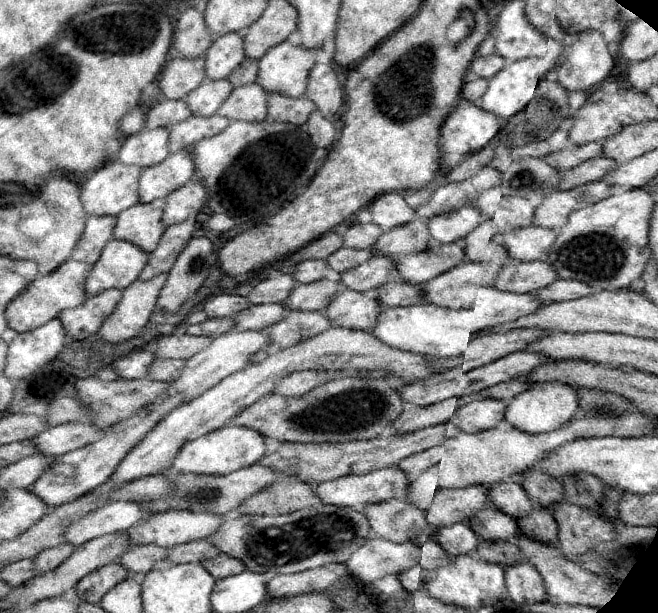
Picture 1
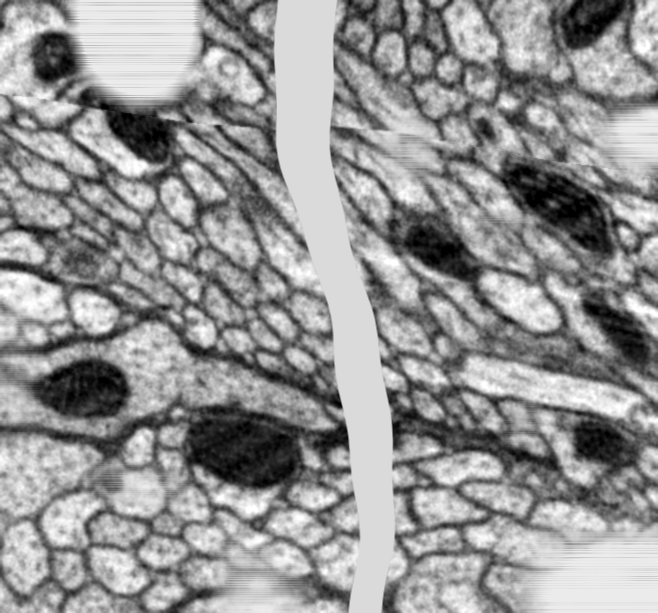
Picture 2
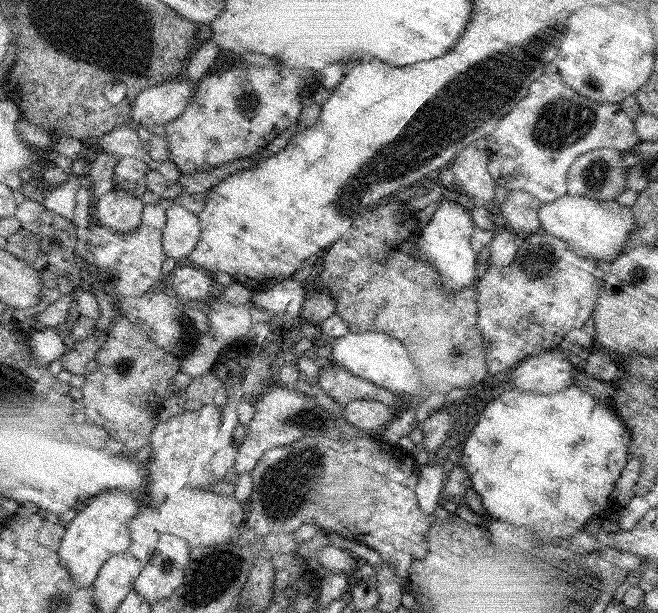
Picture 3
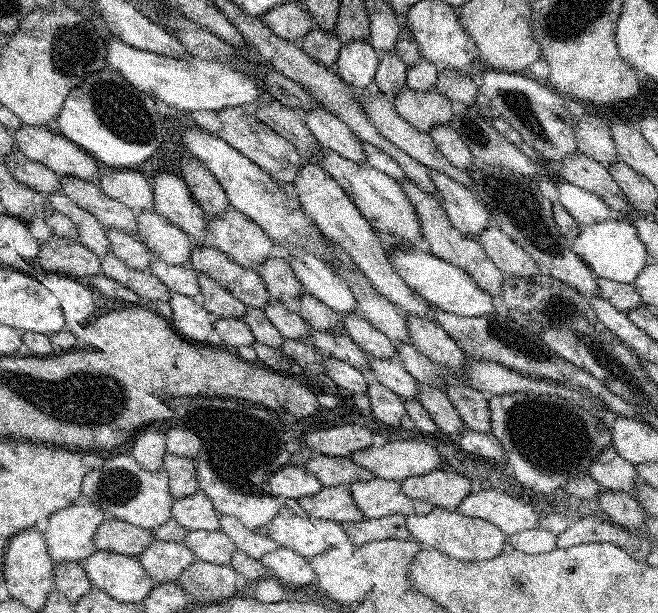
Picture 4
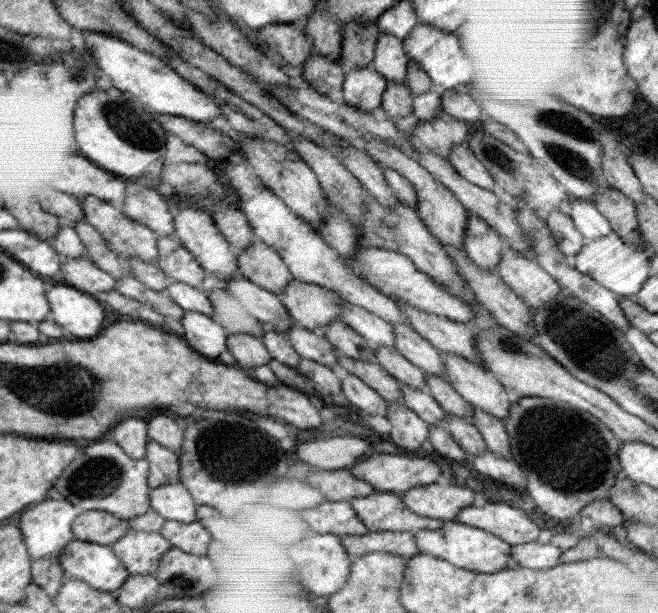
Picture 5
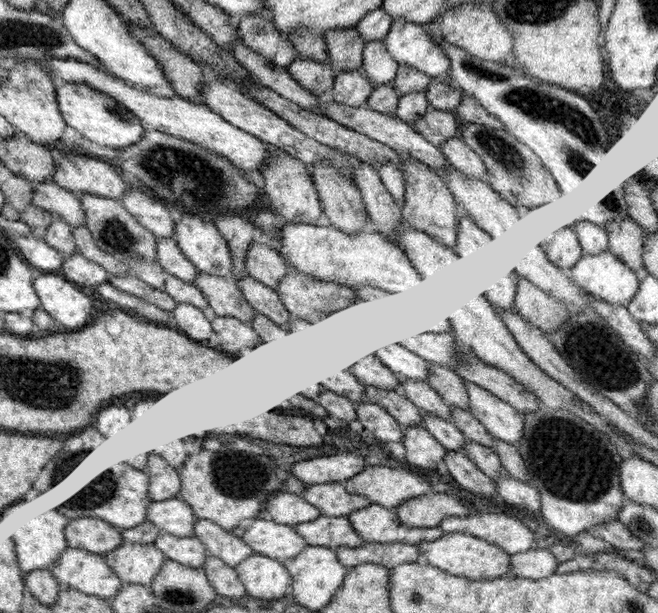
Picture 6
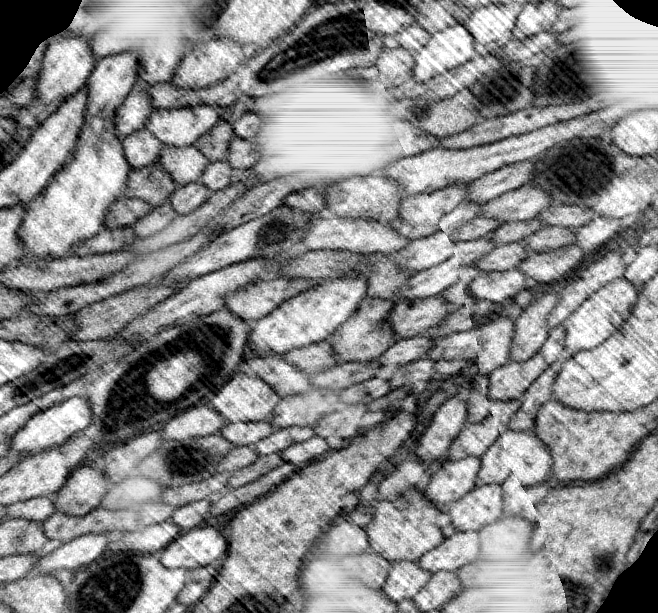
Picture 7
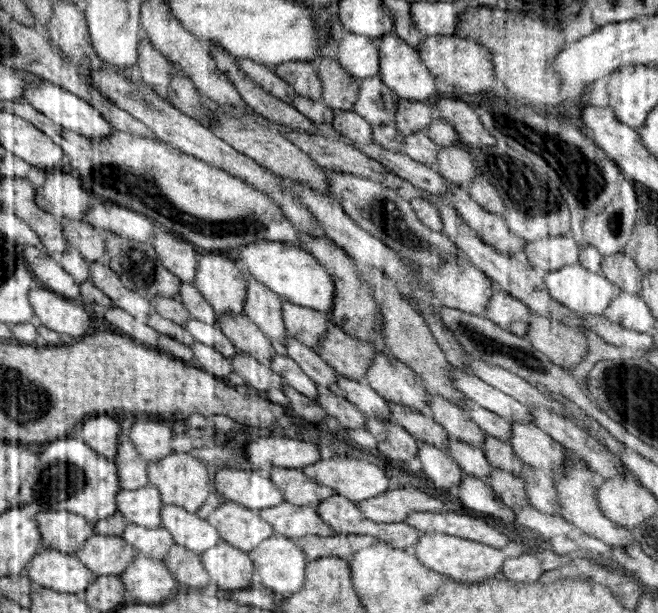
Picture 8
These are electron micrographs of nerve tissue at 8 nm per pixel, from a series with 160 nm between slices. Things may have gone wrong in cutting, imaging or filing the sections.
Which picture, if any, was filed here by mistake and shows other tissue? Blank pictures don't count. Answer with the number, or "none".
3

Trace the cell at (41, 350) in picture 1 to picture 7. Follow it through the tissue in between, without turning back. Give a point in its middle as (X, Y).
(609, 268)

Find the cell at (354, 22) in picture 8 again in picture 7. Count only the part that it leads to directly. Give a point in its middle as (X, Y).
(136, 108)

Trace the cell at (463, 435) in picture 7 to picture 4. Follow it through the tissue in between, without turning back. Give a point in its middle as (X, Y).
(334, 471)

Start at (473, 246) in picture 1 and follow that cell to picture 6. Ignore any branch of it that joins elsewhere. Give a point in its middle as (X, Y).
(170, 258)

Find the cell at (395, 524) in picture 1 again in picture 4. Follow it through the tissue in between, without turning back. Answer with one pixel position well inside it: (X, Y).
(447, 141)

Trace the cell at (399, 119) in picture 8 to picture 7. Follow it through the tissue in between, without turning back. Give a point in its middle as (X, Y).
(215, 144)

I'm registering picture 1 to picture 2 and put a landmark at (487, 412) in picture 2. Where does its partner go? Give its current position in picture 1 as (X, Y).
(170, 348)

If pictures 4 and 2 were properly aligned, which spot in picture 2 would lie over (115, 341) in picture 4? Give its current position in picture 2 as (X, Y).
(129, 356)

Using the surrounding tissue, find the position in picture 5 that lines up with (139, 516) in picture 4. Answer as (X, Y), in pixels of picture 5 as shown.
(127, 505)

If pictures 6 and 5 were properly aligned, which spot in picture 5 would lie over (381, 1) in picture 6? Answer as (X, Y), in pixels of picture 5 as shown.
(388, 13)

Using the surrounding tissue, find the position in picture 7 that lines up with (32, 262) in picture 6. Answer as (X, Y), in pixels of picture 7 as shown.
(150, 548)

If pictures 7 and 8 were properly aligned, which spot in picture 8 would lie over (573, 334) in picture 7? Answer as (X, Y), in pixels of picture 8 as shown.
(429, 541)

